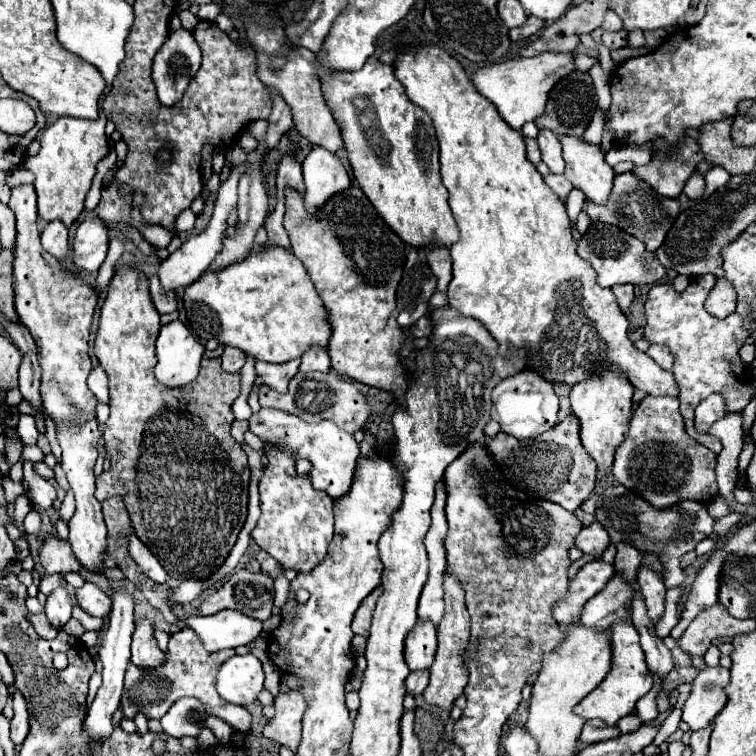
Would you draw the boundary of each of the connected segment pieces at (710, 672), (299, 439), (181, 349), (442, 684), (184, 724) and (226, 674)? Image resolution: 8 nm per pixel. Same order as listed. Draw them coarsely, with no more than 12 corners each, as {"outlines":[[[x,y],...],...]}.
{"outlines":[[[705,667],[683,705],[683,721],[703,729],[725,707],[729,669]],[[259,409],[249,431],[295,461],[311,483],[343,497],[359,445],[335,421],[305,423]],[[177,319],[157,337],[155,377],[195,381],[205,347]],[[445,575],[445,615],[425,703],[451,711],[467,685],[469,613]],[[179,699],[161,719],[171,737],[199,737],[207,713],[197,699]],[[255,655],[221,665],[217,691],[227,703],[257,701],[263,669]]]}

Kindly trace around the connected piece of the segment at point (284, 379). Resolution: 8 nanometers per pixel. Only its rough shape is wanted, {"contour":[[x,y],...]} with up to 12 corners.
{"contour":[[299,359],[287,363],[257,361],[257,375],[269,387],[285,393],[299,369]]}

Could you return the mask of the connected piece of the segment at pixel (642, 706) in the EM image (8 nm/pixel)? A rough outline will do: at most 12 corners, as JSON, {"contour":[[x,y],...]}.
{"contour":[[650,672],[653,687],[636,703],[636,715],[643,723],[658,716],[656,695],[659,678]]}

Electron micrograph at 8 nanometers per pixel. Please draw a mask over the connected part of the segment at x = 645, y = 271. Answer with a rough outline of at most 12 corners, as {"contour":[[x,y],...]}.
{"contour":[[591,223],[577,255],[601,287],[667,277],[643,241]]}

